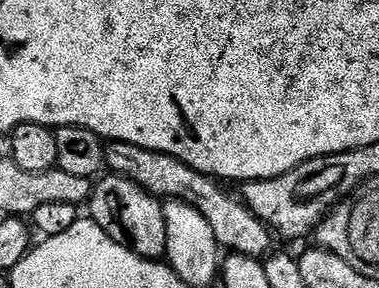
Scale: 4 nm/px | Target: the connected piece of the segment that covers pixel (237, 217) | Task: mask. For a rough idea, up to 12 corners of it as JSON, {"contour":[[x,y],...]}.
{"contour":[[109,142],[105,164],[194,206],[226,251],[261,260],[273,231],[218,179],[170,154]]}

